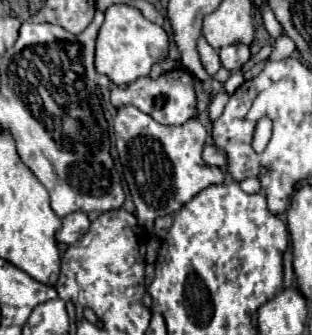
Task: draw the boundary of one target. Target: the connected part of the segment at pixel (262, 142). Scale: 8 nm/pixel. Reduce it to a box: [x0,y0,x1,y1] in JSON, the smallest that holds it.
[252,117,272,152]

